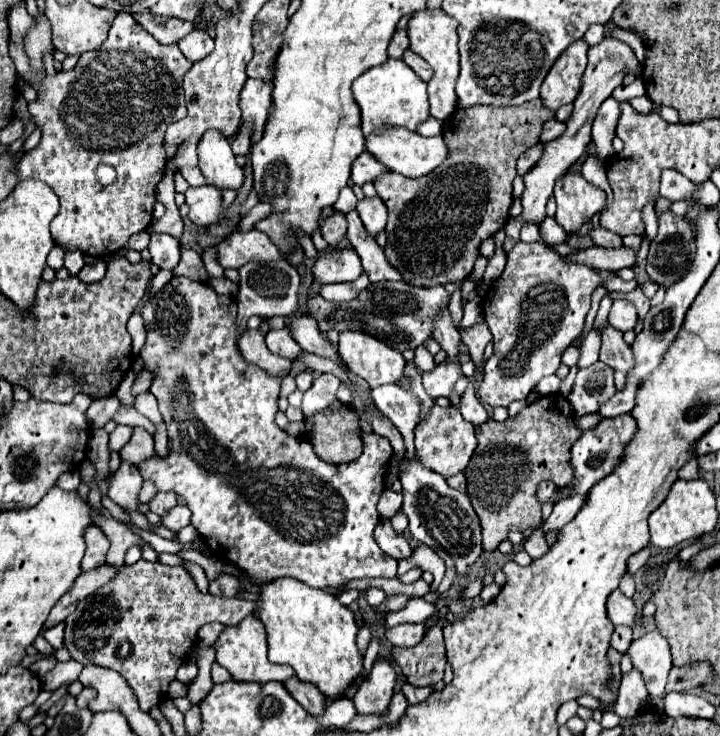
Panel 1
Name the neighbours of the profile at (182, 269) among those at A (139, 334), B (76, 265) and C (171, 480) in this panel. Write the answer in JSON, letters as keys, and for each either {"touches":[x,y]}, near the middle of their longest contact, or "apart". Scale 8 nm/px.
{"A":"apart","B":"apart","C":{"touches":[190,278]}}

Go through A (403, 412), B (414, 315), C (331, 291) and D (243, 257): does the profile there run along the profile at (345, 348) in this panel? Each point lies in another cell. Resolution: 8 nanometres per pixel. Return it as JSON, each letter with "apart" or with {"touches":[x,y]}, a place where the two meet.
{"A":{"touches":[384,384]},"B":{"touches":[373,337]},"C":"apart","D":"apart"}

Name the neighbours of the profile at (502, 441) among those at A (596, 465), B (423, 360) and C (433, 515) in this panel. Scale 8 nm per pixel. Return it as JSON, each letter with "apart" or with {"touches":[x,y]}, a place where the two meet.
{"A":{"touches":[569,458]},"B":"apart","C":{"touches":[478,520]}}

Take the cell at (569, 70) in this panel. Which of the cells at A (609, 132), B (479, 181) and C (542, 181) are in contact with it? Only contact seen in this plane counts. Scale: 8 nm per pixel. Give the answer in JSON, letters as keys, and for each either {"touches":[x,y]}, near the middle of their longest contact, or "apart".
{"A":"apart","B":{"touches":[545,106]},"C":{"touches":[581,76]}}

